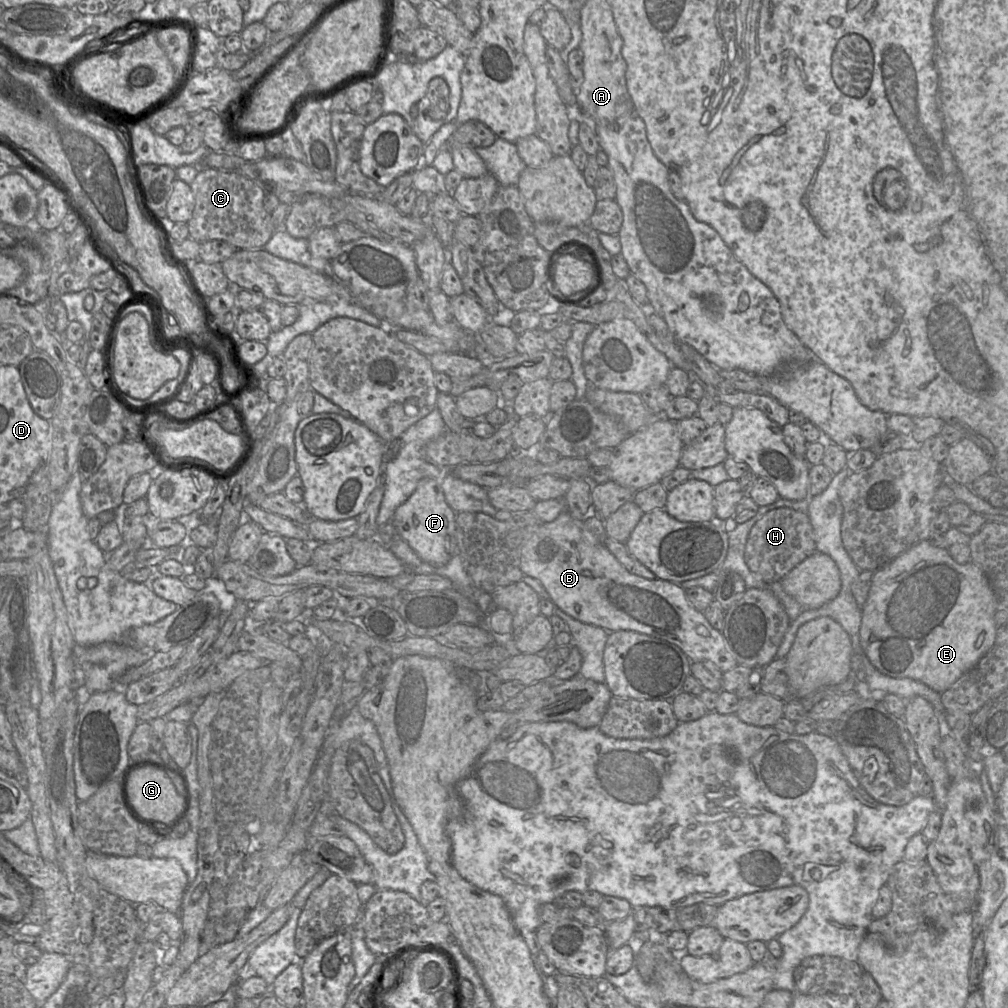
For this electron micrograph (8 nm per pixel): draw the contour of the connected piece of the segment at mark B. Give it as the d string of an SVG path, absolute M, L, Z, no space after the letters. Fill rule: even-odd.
M568 510L554 521L542 523L524 540L520 556L520 569L525 576L539 581L548 591L551 601L576 620L615 632L631 630L658 637L678 646L691 662L712 661L723 673L738 665L723 633L714 629L703 612L696 610L679 584L662 579L648 580L630 573L617 558L587 531L583 523L573 518Z

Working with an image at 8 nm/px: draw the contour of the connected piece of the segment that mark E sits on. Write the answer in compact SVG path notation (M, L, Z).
M924 540L874 572L868 598L861 608L861 646L881 673L893 678L911 678L942 693L994 645L998 628L994 617L998 608L986 575L975 563L958 564L947 548Z

